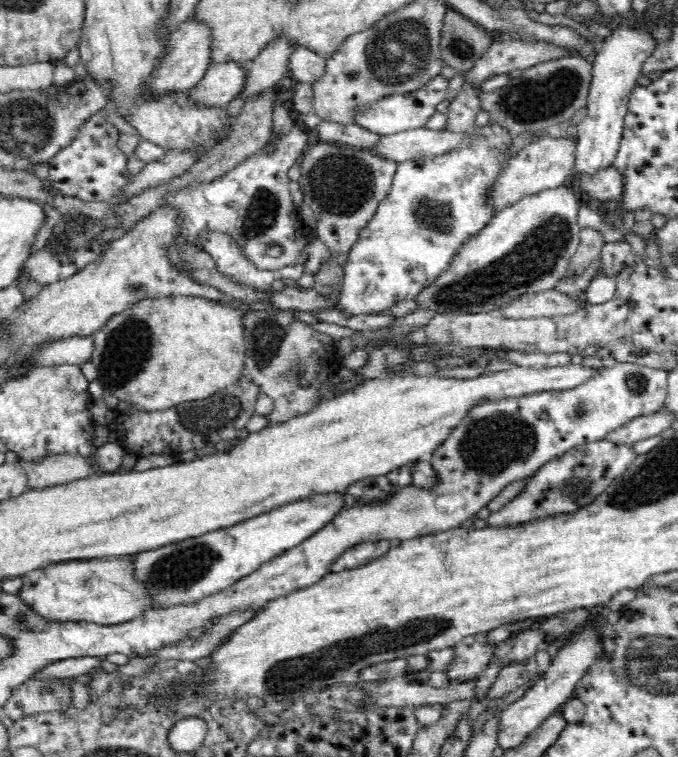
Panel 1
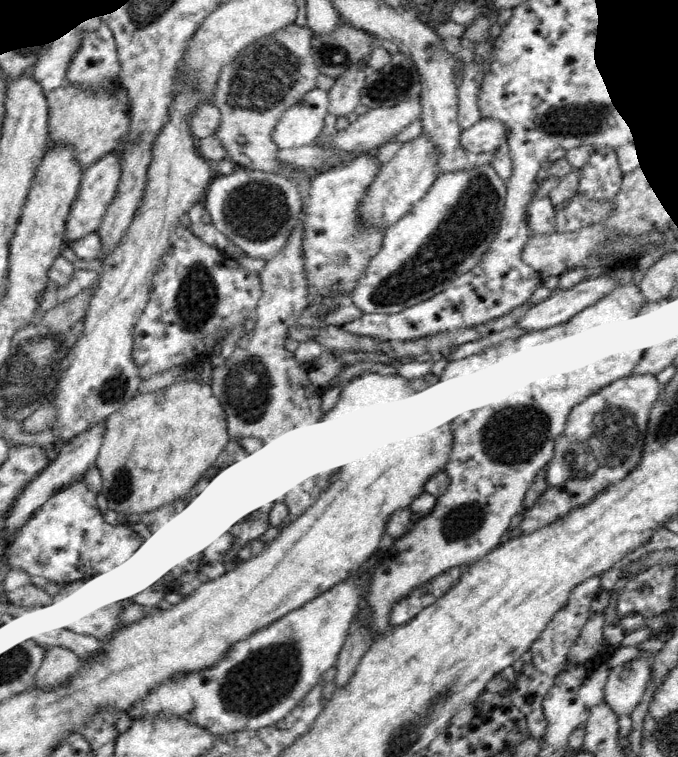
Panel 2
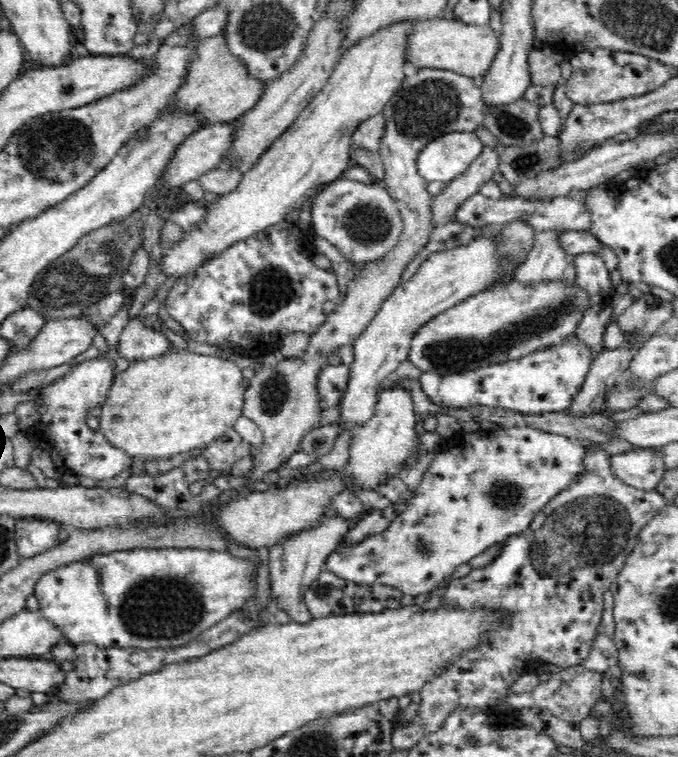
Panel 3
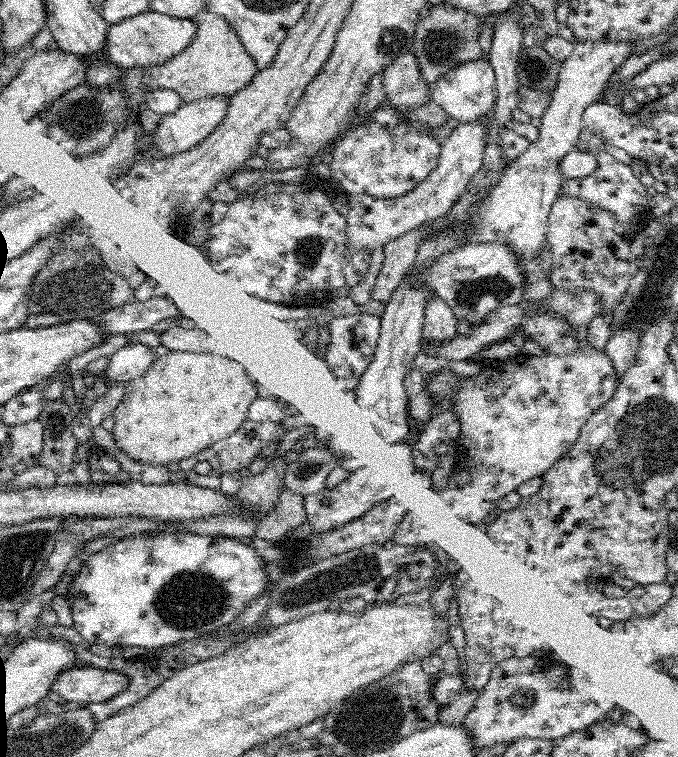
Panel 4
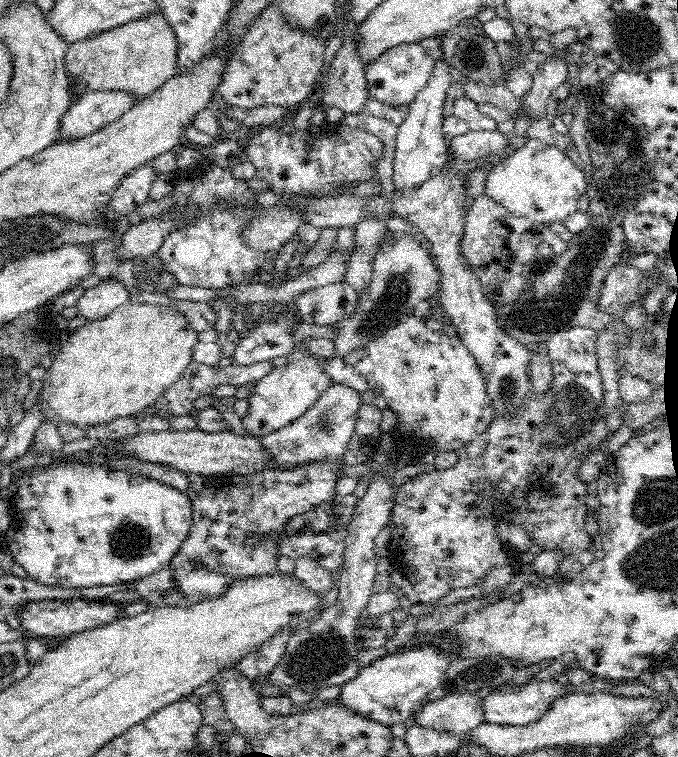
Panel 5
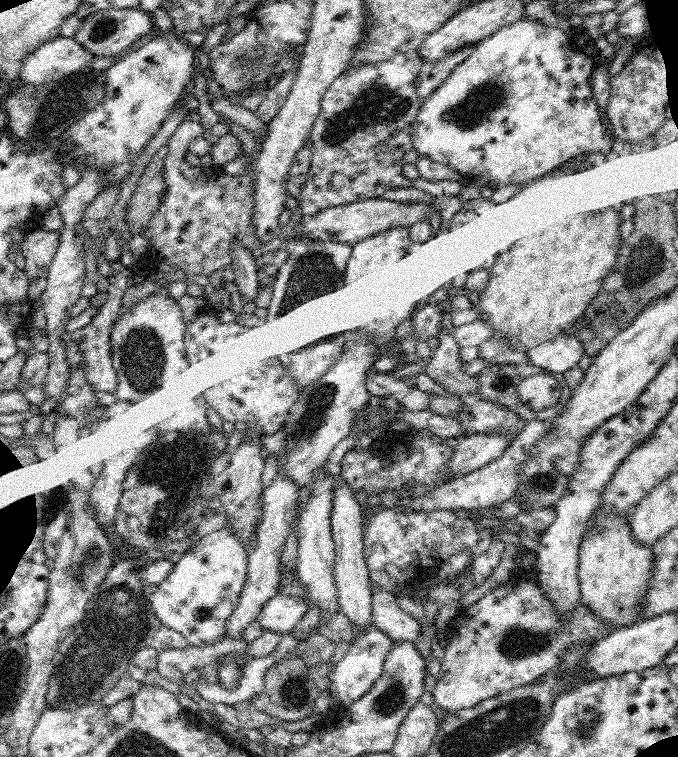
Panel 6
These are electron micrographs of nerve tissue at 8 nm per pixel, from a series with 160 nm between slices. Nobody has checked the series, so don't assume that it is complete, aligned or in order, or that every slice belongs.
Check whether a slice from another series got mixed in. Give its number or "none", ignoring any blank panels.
none

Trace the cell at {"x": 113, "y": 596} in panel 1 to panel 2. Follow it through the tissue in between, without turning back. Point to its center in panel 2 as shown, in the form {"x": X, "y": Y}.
{"x": 149, "y": 749}

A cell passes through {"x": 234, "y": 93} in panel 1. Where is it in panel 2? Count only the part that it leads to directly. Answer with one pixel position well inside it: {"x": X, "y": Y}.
{"x": 98, "y": 185}

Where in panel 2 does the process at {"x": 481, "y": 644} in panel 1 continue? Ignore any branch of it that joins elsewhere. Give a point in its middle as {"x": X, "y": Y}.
{"x": 550, "y": 653}

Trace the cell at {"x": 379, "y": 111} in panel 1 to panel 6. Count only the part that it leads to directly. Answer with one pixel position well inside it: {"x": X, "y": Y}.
{"x": 353, "y": 674}

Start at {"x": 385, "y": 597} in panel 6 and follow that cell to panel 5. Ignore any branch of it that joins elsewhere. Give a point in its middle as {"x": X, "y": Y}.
{"x": 346, "y": 88}

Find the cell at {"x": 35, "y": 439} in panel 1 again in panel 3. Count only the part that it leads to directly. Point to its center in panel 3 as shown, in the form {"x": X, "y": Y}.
{"x": 63, "y": 432}

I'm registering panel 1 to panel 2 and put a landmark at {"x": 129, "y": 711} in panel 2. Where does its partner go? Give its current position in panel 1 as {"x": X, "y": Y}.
{"x": 35, "y": 566}

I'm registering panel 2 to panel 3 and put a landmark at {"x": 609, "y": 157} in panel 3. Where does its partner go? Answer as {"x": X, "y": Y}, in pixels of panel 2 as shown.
{"x": 453, "y": 58}

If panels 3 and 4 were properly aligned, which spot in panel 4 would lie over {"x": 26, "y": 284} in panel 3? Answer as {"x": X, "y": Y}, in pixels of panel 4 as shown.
{"x": 41, "y": 283}

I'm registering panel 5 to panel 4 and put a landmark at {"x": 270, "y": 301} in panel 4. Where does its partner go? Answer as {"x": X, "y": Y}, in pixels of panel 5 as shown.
{"x": 192, "y": 281}

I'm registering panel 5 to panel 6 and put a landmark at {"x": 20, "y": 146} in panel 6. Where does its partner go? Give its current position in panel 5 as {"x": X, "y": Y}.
{"x": 558, "y": 645}

